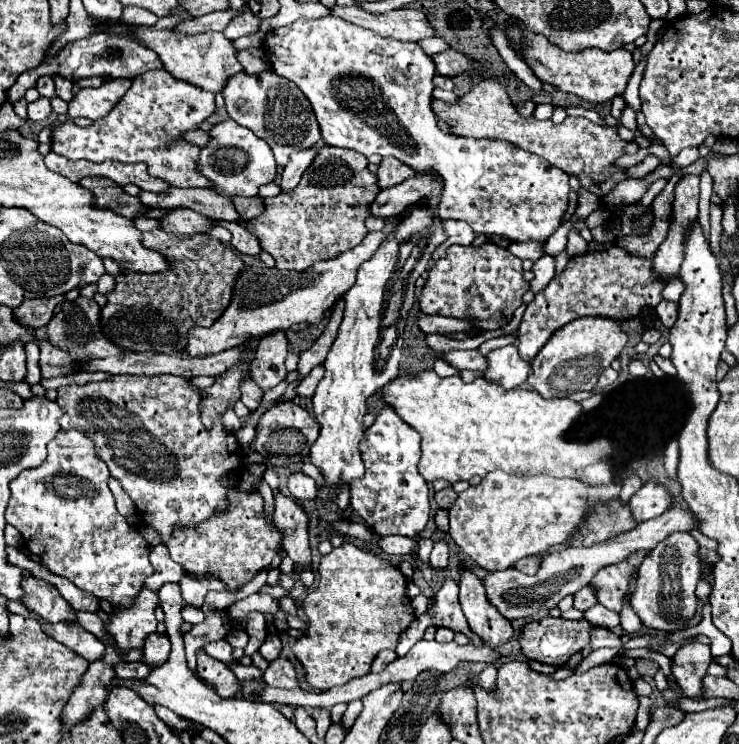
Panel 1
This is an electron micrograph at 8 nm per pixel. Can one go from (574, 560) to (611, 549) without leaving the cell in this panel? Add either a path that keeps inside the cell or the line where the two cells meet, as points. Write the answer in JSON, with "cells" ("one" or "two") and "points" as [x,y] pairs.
{"cells":"one","points":[[592,558]]}

